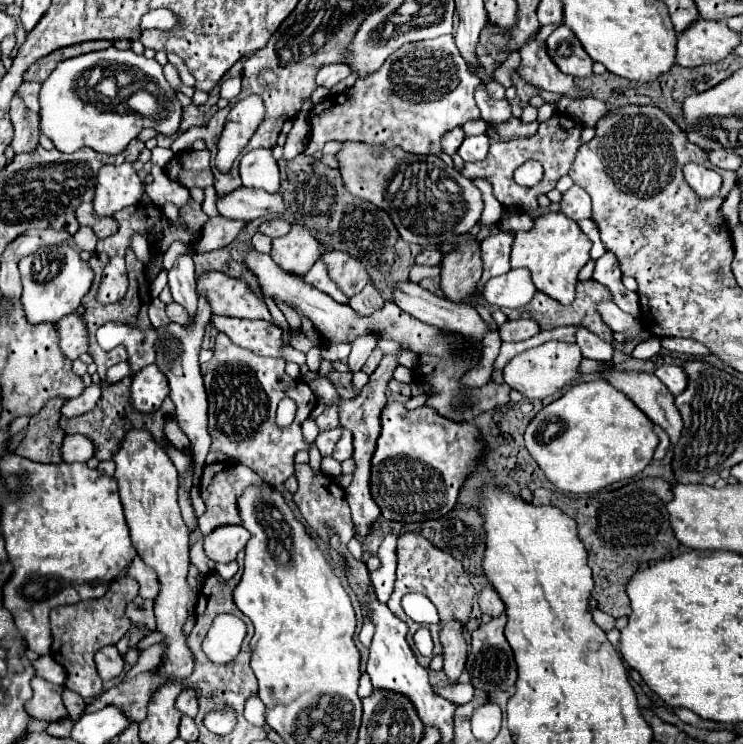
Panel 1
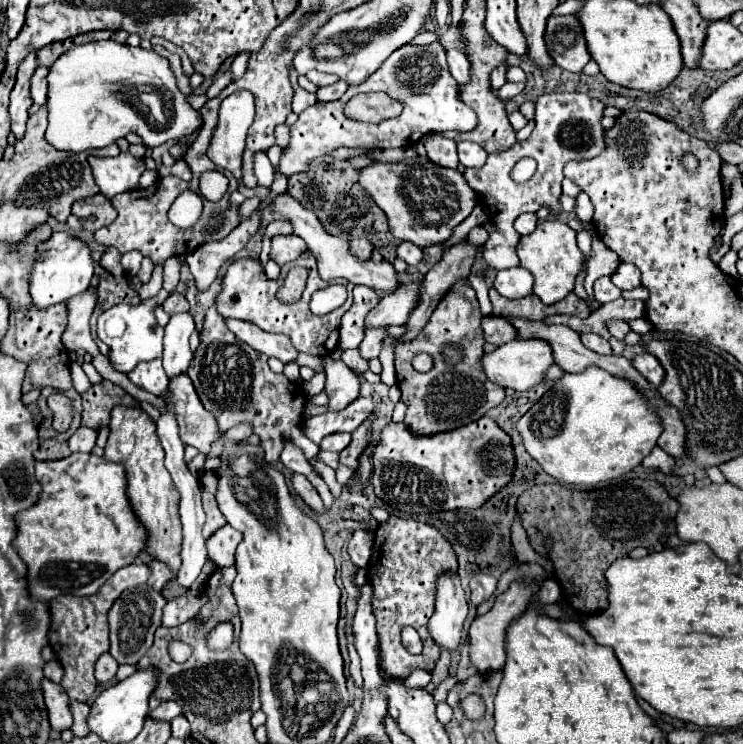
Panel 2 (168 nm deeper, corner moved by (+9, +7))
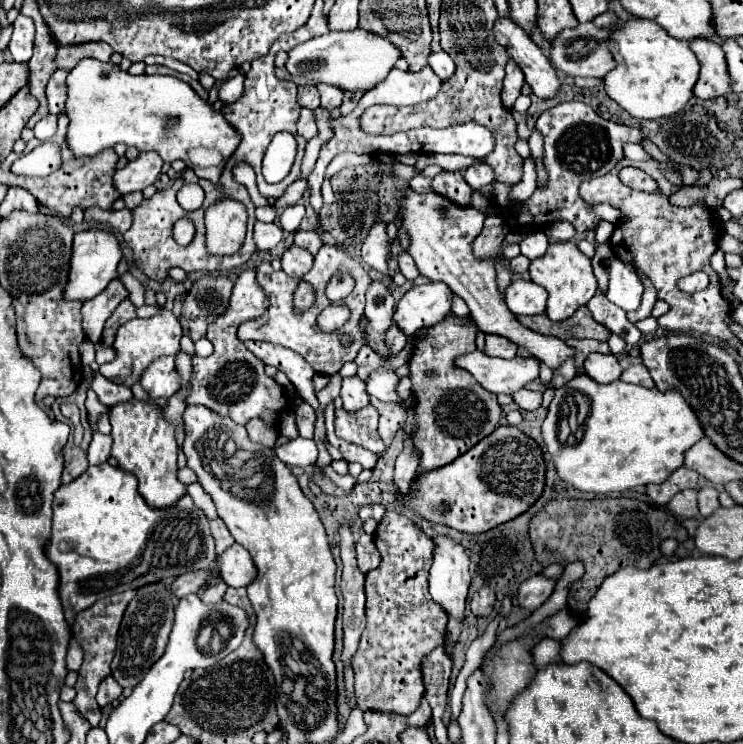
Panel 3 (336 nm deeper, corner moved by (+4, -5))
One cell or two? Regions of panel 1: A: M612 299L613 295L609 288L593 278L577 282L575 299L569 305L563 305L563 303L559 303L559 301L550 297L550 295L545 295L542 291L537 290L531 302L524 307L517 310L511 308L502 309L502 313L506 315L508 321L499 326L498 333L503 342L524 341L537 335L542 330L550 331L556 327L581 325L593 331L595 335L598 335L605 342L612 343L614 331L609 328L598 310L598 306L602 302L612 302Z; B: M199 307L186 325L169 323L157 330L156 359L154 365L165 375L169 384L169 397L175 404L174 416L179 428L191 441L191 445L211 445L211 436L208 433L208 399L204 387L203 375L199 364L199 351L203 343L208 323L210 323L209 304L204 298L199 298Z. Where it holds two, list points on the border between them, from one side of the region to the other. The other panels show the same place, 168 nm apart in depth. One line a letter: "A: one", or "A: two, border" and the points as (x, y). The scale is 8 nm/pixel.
A: two, border (508, 320), (514, 317), (532, 318), (541, 330)
B: one

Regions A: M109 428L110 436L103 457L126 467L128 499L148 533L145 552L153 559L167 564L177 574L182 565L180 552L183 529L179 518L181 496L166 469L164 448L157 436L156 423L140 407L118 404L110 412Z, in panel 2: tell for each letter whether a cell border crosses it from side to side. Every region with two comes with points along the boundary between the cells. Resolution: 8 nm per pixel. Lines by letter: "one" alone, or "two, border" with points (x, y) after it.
A: one

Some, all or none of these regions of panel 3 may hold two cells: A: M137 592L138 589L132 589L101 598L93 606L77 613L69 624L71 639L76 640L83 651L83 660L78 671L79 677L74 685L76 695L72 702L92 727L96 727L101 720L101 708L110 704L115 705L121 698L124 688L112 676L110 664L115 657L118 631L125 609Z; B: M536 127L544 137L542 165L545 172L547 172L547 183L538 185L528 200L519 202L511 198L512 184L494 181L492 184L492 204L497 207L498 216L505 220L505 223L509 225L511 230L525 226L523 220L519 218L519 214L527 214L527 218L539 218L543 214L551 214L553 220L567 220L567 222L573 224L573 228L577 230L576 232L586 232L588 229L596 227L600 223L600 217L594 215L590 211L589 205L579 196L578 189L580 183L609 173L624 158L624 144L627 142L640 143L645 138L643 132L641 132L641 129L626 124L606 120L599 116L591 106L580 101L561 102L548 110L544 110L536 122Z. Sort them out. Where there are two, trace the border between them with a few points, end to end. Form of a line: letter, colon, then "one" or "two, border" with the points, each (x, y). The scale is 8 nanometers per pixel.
A: two, border (111, 675), (107, 675), (97, 688), (95, 698), (101, 707)
B: one

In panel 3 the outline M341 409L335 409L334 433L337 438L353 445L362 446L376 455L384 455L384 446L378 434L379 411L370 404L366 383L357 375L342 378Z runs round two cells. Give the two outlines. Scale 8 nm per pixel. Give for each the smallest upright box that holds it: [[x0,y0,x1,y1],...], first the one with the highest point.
[[340,375,370,412],[334,404,384,455]]

